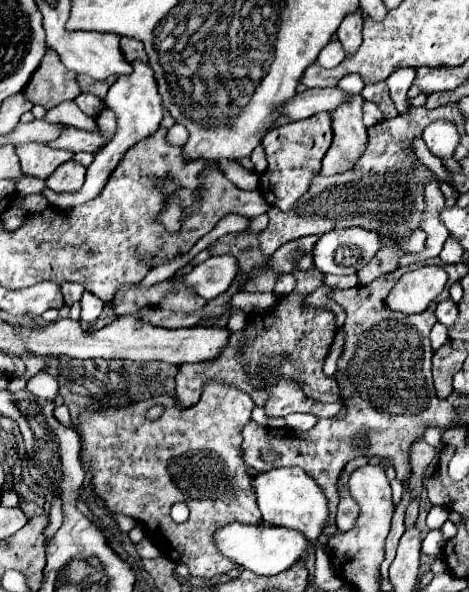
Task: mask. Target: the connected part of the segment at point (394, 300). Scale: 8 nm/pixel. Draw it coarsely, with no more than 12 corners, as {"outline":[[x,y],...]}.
{"outline":[[443,267],[407,271],[385,303],[419,313],[447,283]]}

